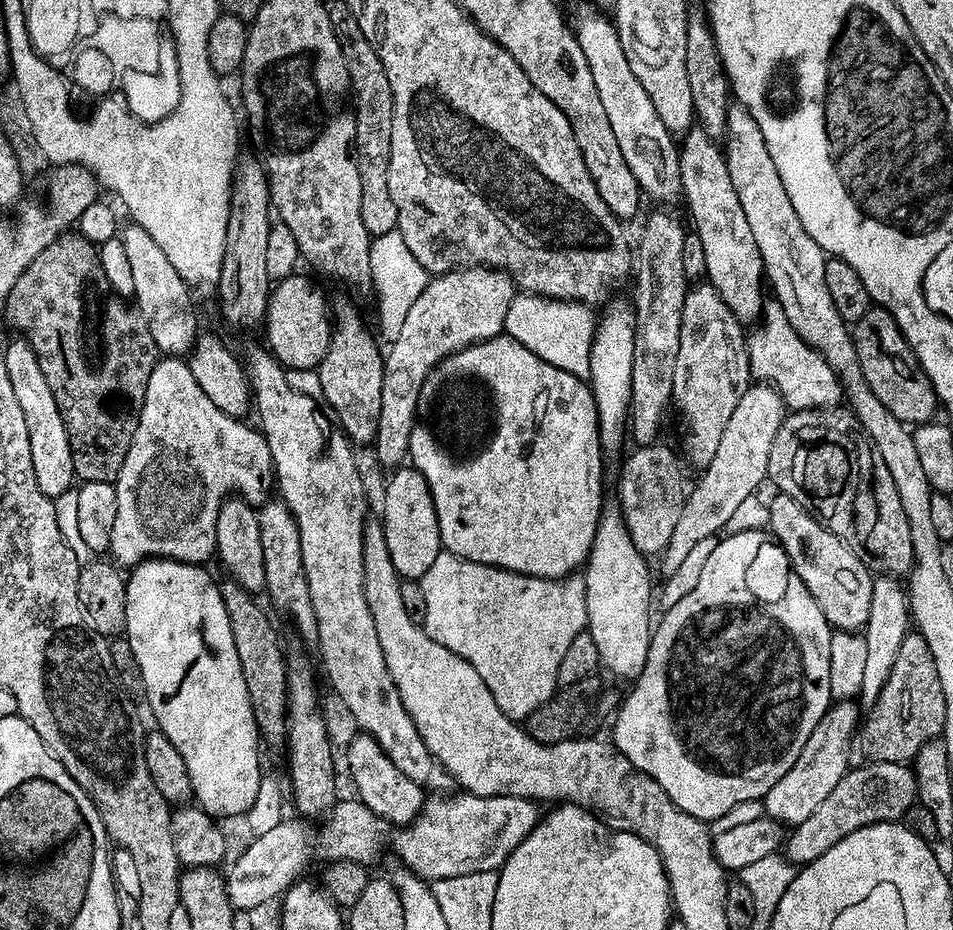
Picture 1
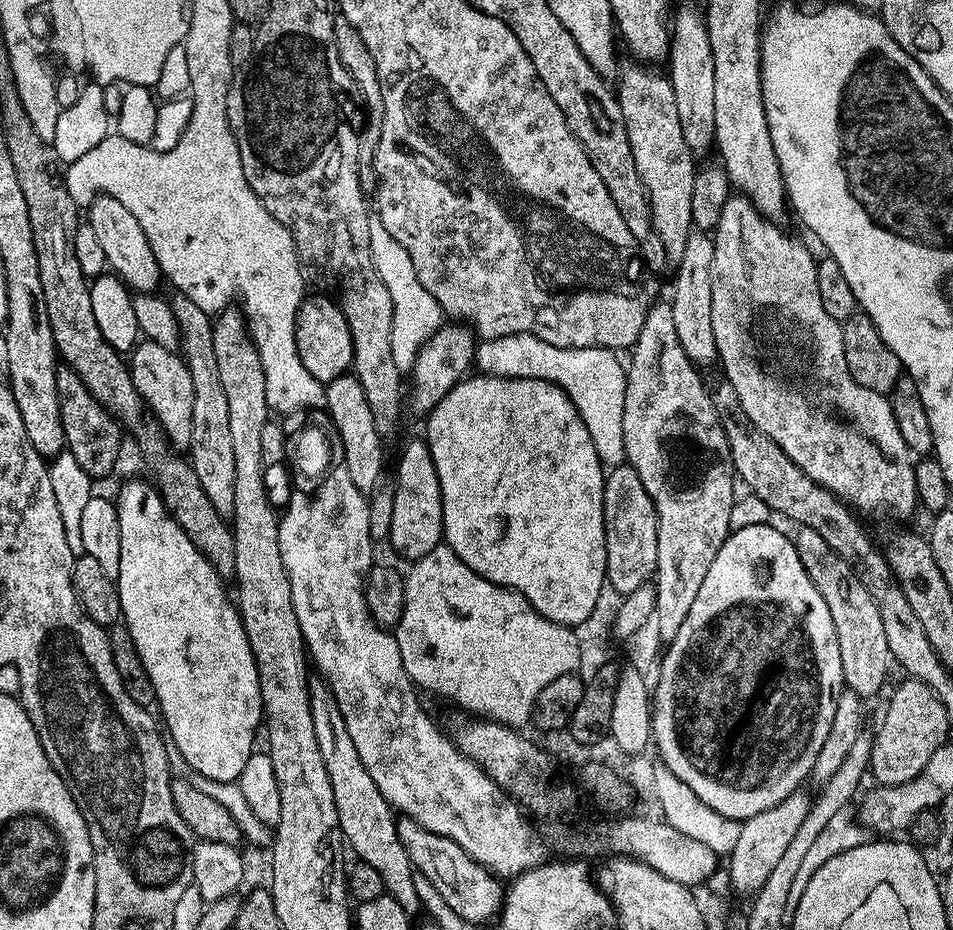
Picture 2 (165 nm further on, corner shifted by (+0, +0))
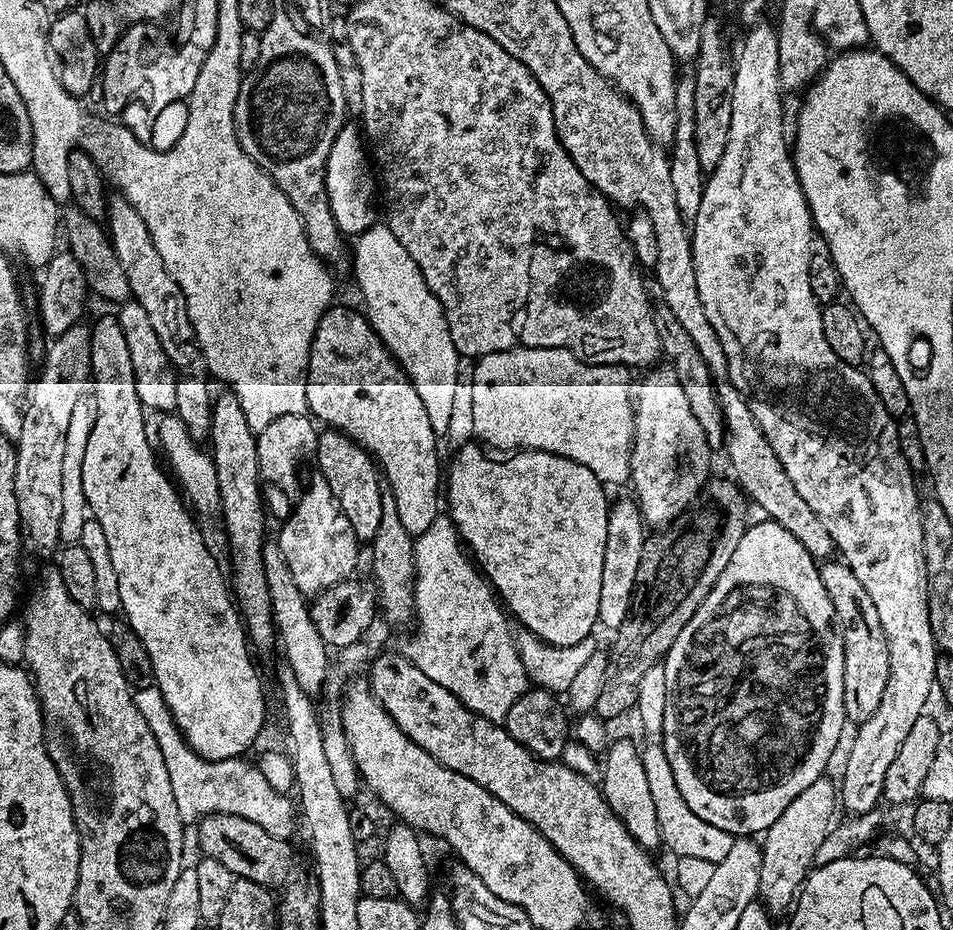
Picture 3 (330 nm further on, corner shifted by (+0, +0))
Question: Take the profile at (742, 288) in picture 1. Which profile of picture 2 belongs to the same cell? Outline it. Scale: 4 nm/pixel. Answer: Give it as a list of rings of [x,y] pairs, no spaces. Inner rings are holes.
[[[677,7],[670,16],[670,43],[666,75],[674,86],[674,103],[682,125],[682,138],[694,154],[713,147],[714,130],[714,54],[710,54],[710,38],[705,17],[692,8]]]

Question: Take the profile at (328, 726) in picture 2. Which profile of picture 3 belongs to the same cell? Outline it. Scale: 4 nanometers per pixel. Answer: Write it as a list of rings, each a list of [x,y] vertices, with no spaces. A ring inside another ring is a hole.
[[[268,542],[264,545],[264,565],[266,582],[270,586],[272,616],[276,619],[276,632],[279,645],[288,658],[287,669],[292,677],[302,686],[302,690],[311,698],[318,697],[328,680],[328,653],[330,648],[322,640],[317,626],[311,620],[310,600],[294,582],[294,568],[289,560],[282,558],[280,544]]]

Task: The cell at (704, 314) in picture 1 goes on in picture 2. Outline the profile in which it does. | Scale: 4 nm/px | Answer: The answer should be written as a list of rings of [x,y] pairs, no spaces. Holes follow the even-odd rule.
[[[691,231],[686,238],[686,246],[683,247],[682,258],[675,265],[676,281],[672,284],[670,303],[674,310],[674,334],[678,334],[678,342],[682,342],[682,350],[686,350],[688,357],[697,366],[715,365],[718,360],[714,318],[710,316],[712,293],[710,262],[714,262],[713,237],[707,232]]]

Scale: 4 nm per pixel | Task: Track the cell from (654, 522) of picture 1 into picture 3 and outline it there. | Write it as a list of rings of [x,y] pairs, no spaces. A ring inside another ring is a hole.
[[[635,499],[620,500],[611,505],[606,522],[606,554],[602,570],[602,591],[598,593],[598,621],[609,630],[615,630],[626,622],[632,608],[632,595],[638,578],[638,562],[642,562],[642,550],[646,539],[644,515]]]

